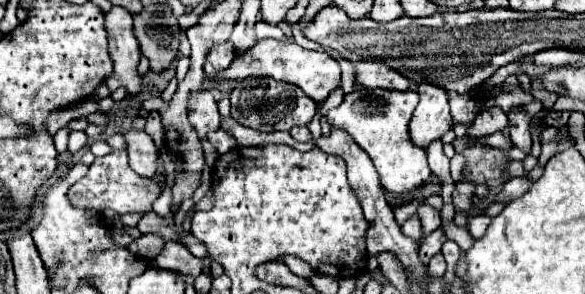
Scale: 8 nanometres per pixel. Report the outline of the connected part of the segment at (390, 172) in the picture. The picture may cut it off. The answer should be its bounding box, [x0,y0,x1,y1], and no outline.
[326,89,432,195]

